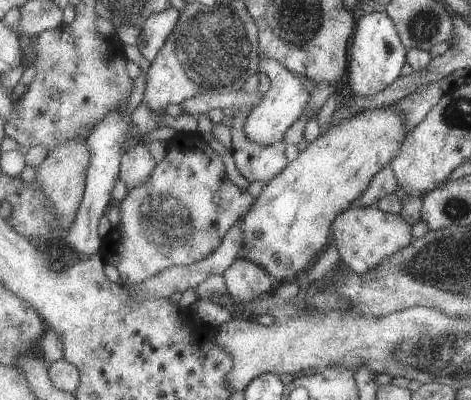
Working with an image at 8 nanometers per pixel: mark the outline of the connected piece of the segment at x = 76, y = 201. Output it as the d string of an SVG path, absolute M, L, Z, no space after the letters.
M86 140L66 141L49 151L46 160L36 170L36 176L50 197L57 210L61 228L68 230L75 221L85 190L87 189L87 174L91 165L90 147Z

